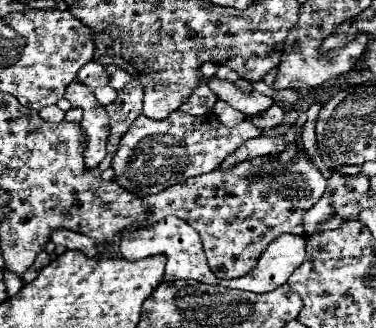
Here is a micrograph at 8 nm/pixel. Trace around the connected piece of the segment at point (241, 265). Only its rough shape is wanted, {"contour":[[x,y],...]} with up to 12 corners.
{"contour":[[306,152],[256,156],[144,196],[182,218],[216,278],[304,234],[326,178]]}

